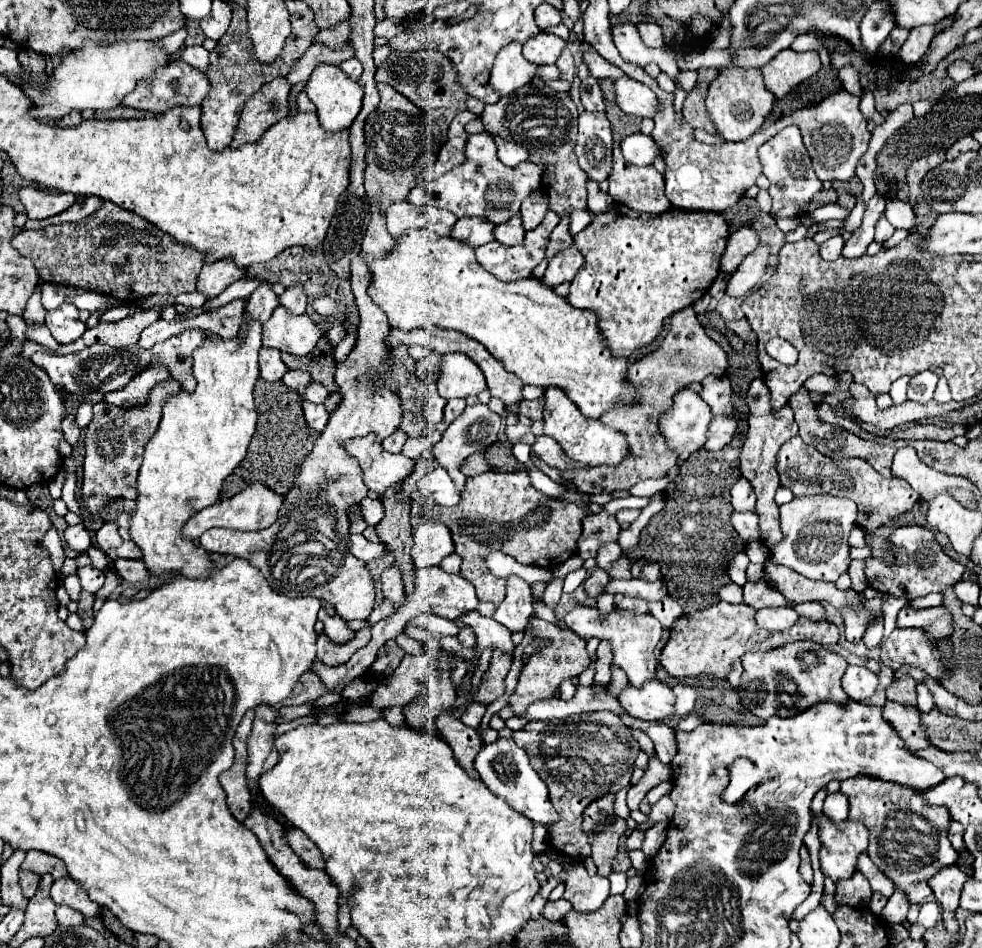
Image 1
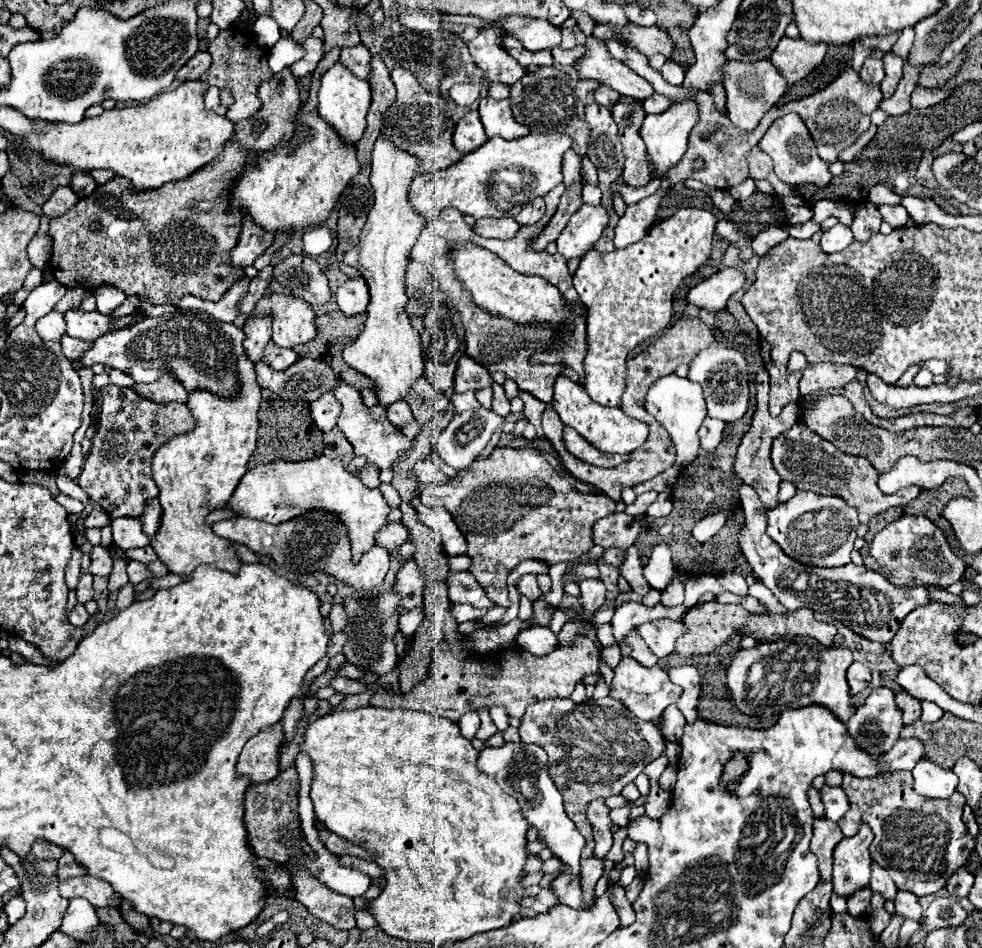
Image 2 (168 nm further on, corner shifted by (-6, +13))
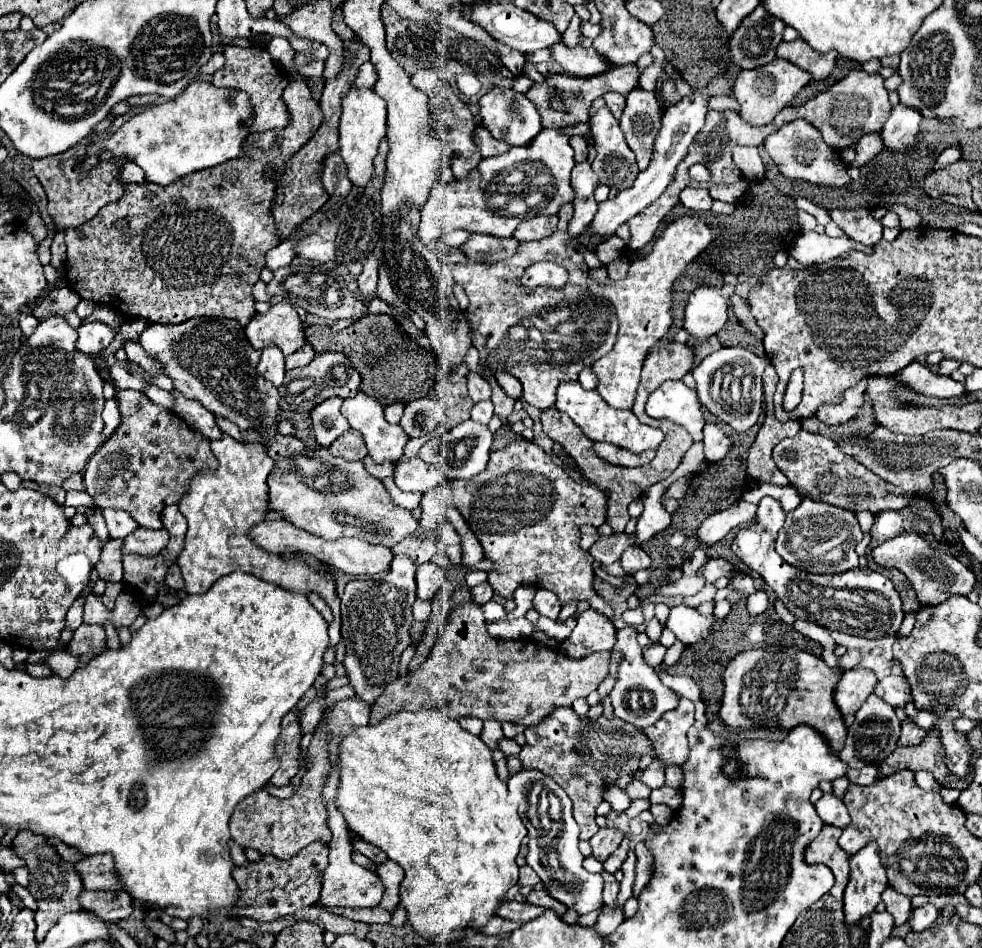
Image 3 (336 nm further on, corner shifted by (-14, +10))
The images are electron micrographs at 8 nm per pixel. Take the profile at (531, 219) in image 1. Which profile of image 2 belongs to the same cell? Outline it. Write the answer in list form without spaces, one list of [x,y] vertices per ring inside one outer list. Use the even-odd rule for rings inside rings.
[[[534,198],[530,204],[526,204],[524,208],[522,208],[522,212],[520,214],[516,214],[514,218],[516,218],[516,222],[520,224],[520,226],[530,226],[530,224],[536,224],[542,216],[544,216],[544,200],[542,198]]]

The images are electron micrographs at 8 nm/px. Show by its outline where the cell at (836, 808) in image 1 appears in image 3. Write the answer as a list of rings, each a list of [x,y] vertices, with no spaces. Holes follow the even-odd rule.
[[[824,793],[822,799],[814,807],[824,823],[830,823],[842,829],[850,823],[850,815],[848,815],[848,809],[844,807],[844,801],[836,797],[834,793]]]

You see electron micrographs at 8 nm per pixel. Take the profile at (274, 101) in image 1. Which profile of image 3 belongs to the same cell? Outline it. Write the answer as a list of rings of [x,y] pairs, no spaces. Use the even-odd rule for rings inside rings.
[[[290,79],[290,83],[286,85],[286,89],[282,93],[282,99],[284,99],[284,103],[288,107],[288,115],[290,115],[288,125],[284,129],[272,129],[272,131],[266,131],[266,133],[250,133],[244,139],[246,159],[232,159],[232,161],[226,161],[226,163],[216,165],[212,169],[196,171],[196,173],[192,173],[188,177],[182,177],[178,183],[172,183],[168,187],[160,187],[160,185],[152,185],[152,183],[144,183],[144,185],[130,183],[130,185],[126,185],[124,195],[122,195],[120,201],[106,203],[106,207],[100,209],[94,219],[82,223],[76,229],[66,229],[64,231],[66,247],[68,247],[68,251],[66,251],[68,253],[66,277],[68,277],[68,283],[72,285],[72,289],[78,291],[78,295],[82,299],[112,305],[128,317],[142,317],[142,319],[148,319],[150,323],[182,323],[190,317],[228,317],[228,319],[236,319],[242,325],[246,325],[254,315],[252,285],[260,279],[260,271],[264,267],[264,255],[266,255],[268,249],[272,249],[280,243],[280,241],[276,241],[276,227],[274,227],[274,219],[272,219],[272,213],[270,213],[276,183],[280,181],[280,177],[284,173],[286,161],[316,133],[316,129],[320,127],[320,119],[322,119],[320,117],[322,115],[320,107],[318,107],[318,103],[314,103],[314,99],[310,95],[310,89],[308,89],[304,79]]]

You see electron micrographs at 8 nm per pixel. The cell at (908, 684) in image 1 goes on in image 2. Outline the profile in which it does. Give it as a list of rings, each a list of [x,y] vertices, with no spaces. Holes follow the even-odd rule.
[[[896,692],[896,706],[902,712],[904,726],[914,724],[920,718],[920,700],[912,700],[912,696],[906,696],[904,692]]]

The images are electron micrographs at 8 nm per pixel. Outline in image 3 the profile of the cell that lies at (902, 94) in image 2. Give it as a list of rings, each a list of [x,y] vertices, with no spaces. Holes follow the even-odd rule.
[[[898,103],[880,131],[884,145],[890,151],[910,151],[916,145],[920,121],[920,111],[912,111],[912,107],[904,107],[904,103]]]

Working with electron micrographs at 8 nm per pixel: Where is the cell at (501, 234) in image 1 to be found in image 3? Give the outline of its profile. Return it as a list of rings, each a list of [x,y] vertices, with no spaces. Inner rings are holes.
[[[470,235],[468,241],[462,245],[464,253],[476,261],[500,261],[508,259],[516,251],[518,243],[514,237],[500,239],[492,235]]]

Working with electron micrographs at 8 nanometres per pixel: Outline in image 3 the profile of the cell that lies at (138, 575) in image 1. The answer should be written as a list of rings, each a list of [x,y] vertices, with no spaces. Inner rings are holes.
[[[172,563],[168,567],[168,575],[166,575],[164,581],[170,589],[184,589],[184,581],[182,581],[182,575],[180,575],[180,569],[178,569],[176,563]]]

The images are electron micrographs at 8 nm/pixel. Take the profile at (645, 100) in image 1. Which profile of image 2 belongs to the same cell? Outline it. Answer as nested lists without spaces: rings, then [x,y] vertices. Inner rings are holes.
[[[590,36],[586,40],[586,52],[584,52],[584,56],[580,56],[576,60],[574,68],[580,78],[598,80],[598,82],[614,88],[620,96],[644,100],[654,92],[654,88],[648,80],[644,80],[642,76],[632,72],[620,60],[612,58],[610,52],[606,50],[606,46],[600,44],[600,40],[596,40],[594,36]]]

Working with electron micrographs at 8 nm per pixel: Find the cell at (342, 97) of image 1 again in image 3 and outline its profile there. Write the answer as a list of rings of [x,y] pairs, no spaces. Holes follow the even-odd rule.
[[[350,87],[342,95],[340,113],[340,155],[348,167],[348,177],[354,185],[364,187],[374,171],[374,157],[380,139],[386,137],[386,103],[368,87]]]

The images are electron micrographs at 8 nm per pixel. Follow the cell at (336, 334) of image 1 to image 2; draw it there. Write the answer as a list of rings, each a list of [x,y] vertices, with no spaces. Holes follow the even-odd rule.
[[[352,278],[344,286],[338,288],[336,292],[338,306],[344,314],[360,314],[368,308],[368,284],[364,278]]]

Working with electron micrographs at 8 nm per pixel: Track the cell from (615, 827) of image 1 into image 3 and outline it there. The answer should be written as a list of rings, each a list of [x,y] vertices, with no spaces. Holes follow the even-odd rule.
[[[612,827],[598,829],[598,833],[590,839],[590,845],[594,849],[594,857],[598,861],[606,861],[618,849],[622,837],[624,837],[624,833],[618,829],[612,829]]]

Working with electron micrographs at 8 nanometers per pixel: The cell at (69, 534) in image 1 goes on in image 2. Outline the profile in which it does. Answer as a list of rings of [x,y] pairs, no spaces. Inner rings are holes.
[[[92,510],[92,514],[86,518],[86,528],[94,528],[94,526],[102,528],[106,524],[110,524],[110,516],[104,510]]]

